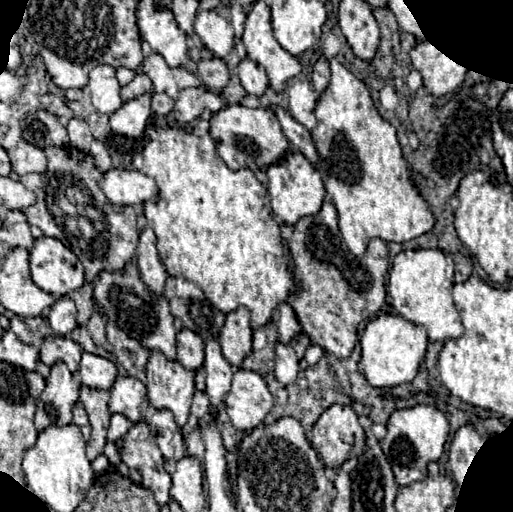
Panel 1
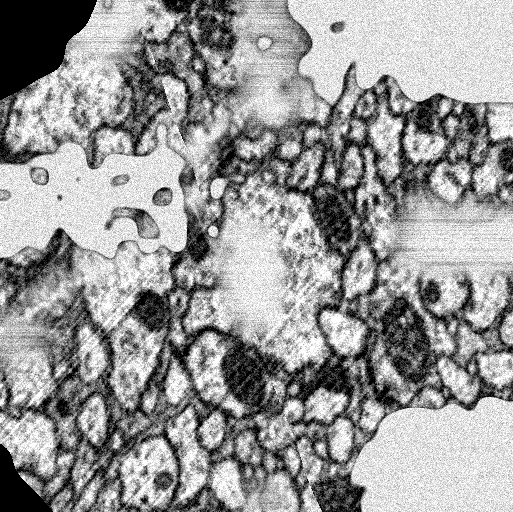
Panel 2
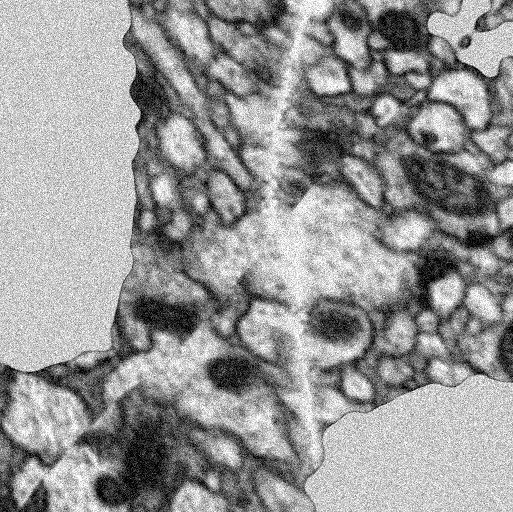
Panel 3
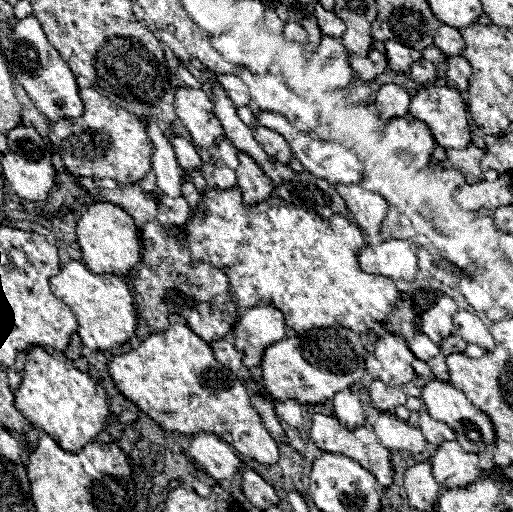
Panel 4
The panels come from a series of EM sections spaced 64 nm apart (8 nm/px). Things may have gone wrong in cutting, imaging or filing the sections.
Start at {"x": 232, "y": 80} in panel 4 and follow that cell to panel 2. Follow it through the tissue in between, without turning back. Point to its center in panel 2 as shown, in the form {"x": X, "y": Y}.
{"x": 365, "y": 109}

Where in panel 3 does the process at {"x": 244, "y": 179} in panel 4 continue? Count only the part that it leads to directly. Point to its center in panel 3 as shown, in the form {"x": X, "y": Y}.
{"x": 226, "y": 198}

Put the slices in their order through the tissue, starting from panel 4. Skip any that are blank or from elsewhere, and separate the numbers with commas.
4, 2, 3, 1

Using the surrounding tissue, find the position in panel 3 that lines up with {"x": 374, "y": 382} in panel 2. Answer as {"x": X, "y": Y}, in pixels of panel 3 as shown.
{"x": 459, "y": 239}

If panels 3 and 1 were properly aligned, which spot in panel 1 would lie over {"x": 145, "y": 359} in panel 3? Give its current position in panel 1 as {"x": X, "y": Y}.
{"x": 382, "y": 231}

